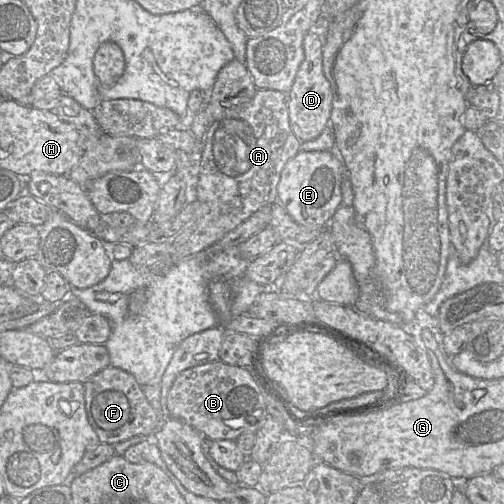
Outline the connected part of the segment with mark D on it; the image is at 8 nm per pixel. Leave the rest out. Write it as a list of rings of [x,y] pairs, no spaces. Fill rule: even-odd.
[[[320,13],[317,21],[303,39],[304,59],[295,75],[288,92],[288,117],[293,134],[301,142],[315,139],[330,120],[332,111],[332,90],[323,72],[322,46],[325,42],[330,23]]]

